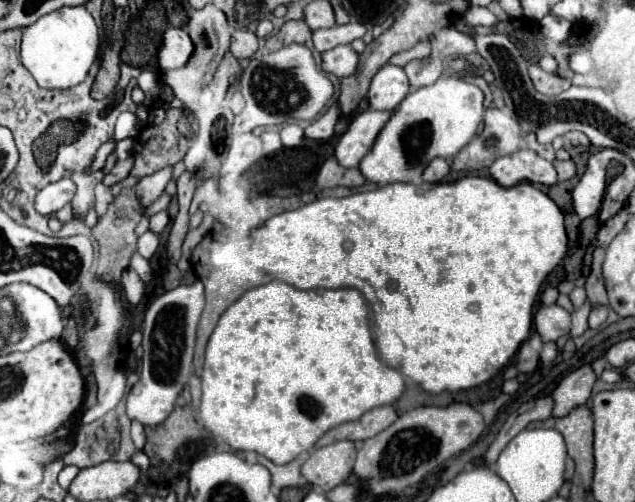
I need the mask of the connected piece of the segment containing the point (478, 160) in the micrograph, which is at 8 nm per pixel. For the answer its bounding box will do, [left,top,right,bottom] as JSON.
[453,108,555,170]

